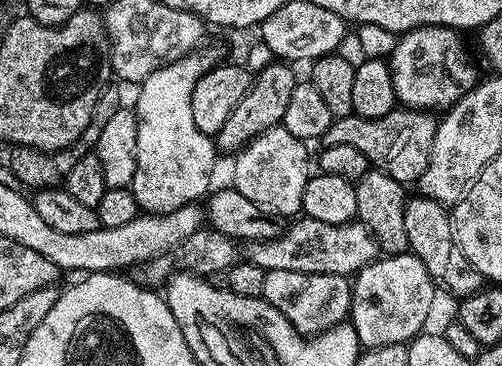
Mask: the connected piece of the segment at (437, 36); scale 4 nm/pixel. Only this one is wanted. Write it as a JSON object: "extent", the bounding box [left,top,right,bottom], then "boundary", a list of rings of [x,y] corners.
{"extent":[387,25,479,111],"boundary":[[[424,25],[400,34],[393,54],[387,57],[395,95],[406,109],[448,111],[462,95],[479,83],[477,69],[465,54],[465,41],[460,32],[446,25]]]}

